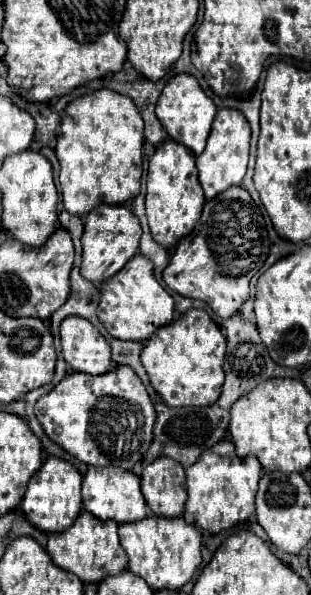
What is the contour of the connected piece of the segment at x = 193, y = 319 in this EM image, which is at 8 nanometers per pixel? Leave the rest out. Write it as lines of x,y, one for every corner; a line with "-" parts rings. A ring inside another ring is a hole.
187,310
147,340
141,362
155,392
169,406
211,406
223,386
225,336
205,310

